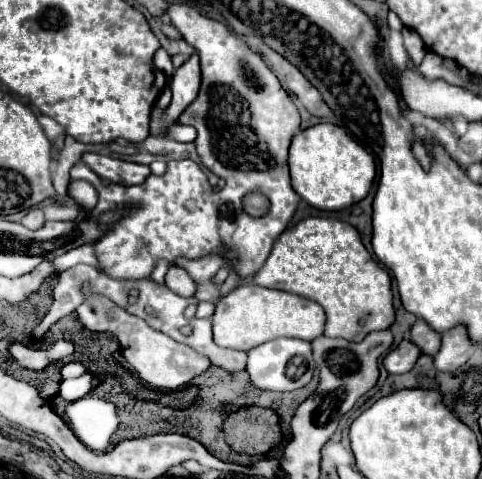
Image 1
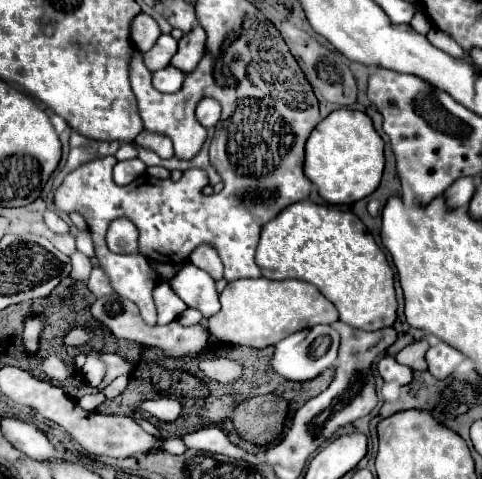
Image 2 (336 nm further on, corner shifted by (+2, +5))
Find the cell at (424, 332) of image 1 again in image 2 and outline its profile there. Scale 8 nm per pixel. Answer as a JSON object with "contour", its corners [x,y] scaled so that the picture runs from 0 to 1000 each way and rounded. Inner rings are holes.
{"contour":[[[871,708],[871,712],[859,712],[851,720],[842,720],[826,741],[822,741],[822,754],[834,758],[834,762],[846,762],[851,770],[871,770],[880,775],[884,770],[884,733],[888,733],[888,712],[884,708]]]}

